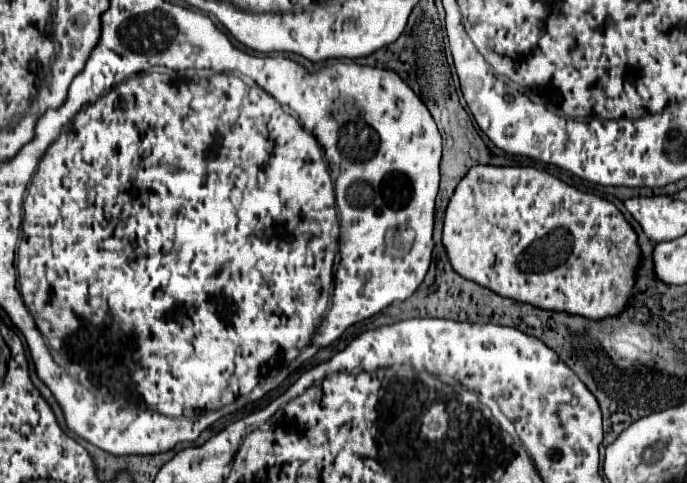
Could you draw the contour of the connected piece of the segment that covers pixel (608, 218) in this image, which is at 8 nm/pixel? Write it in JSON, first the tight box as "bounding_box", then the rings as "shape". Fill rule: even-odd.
{"bounding_box":[442,166,642,320],"shape":[[[472,166],[468,170],[468,174],[460,180],[460,184],[456,186],[448,206],[446,206],[446,214],[444,214],[444,226],[442,226],[442,244],[446,250],[446,256],[454,268],[456,274],[460,274],[466,280],[472,280],[476,284],[482,284],[484,288],[496,292],[498,296],[504,298],[512,298],[516,302],[524,302],[530,304],[534,308],[540,310],[550,310],[550,312],[566,312],[572,316],[584,316],[588,320],[602,320],[608,316],[618,316],[628,300],[632,298],[632,290],[636,286],[636,272],[638,266],[642,262],[642,252],[638,246],[638,236],[634,232],[634,228],[626,222],[624,214],[608,200],[588,194],[588,192],[580,192],[568,184],[564,184],[562,180],[554,178],[552,174],[544,172],[544,170],[536,170],[530,166]],[[534,242],[538,244],[538,260],[520,260],[522,252],[526,252],[526,248],[530,248]]]}

